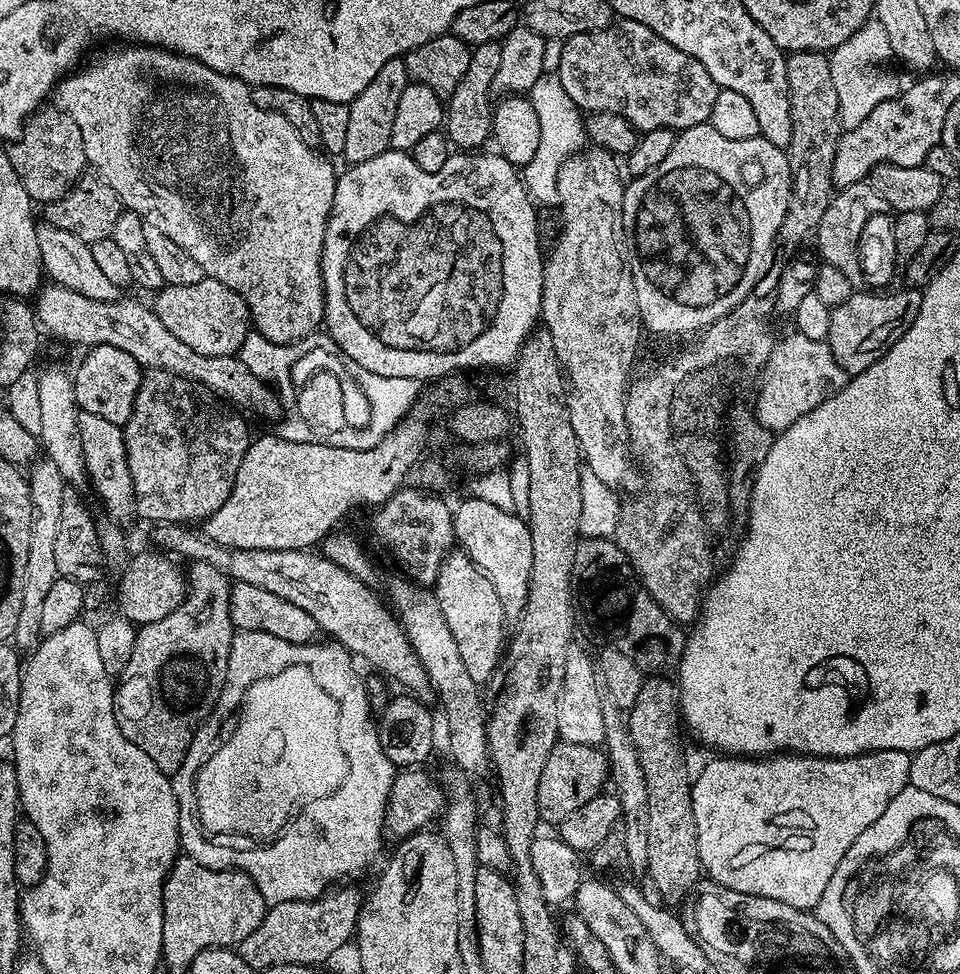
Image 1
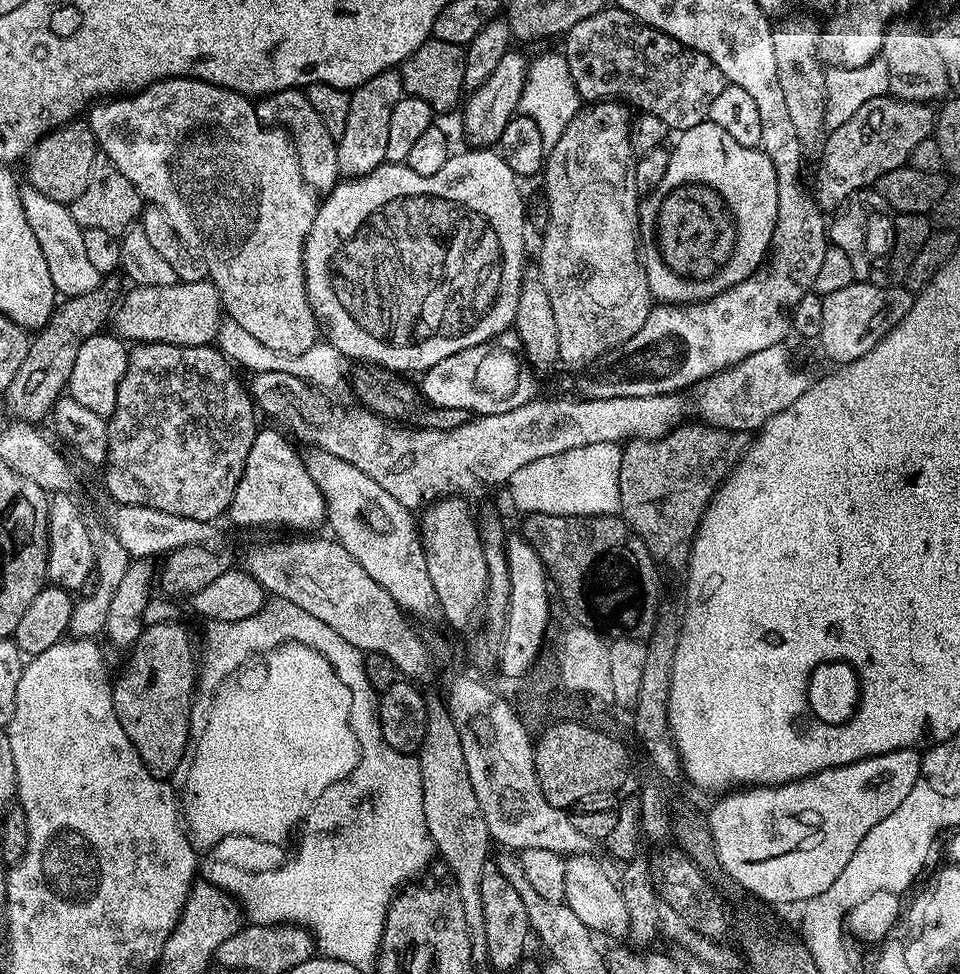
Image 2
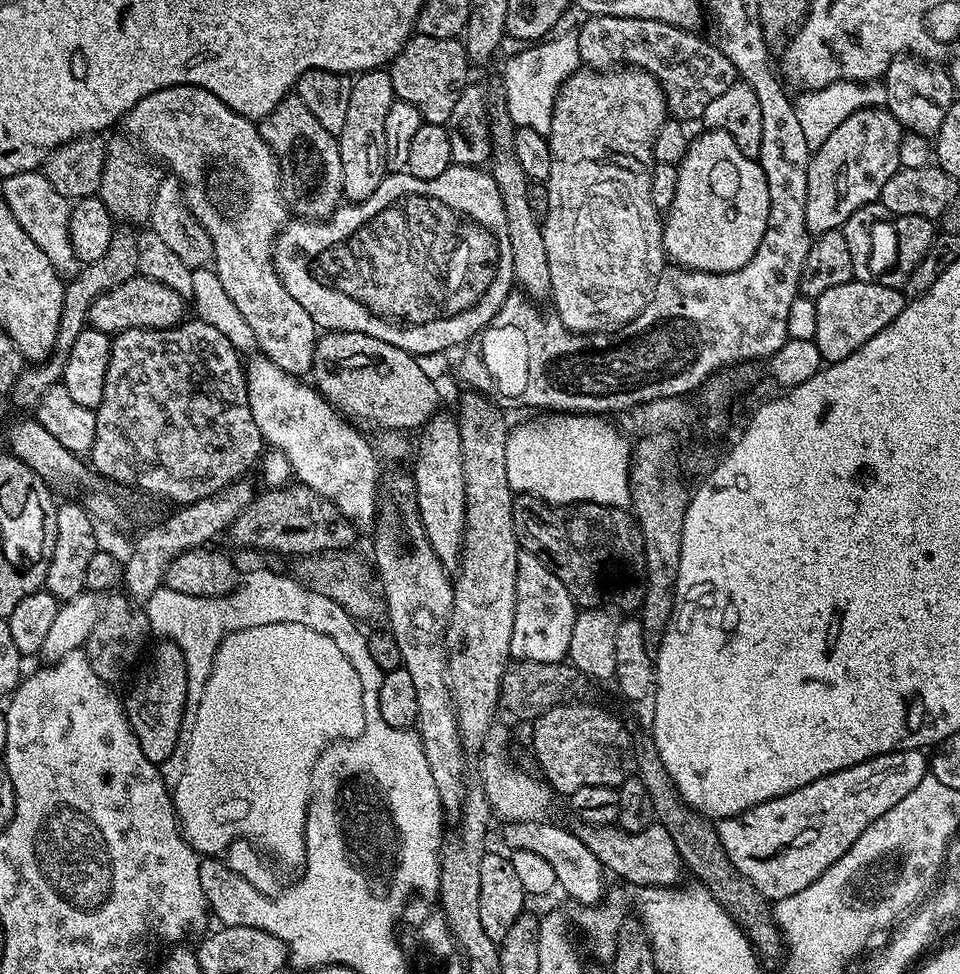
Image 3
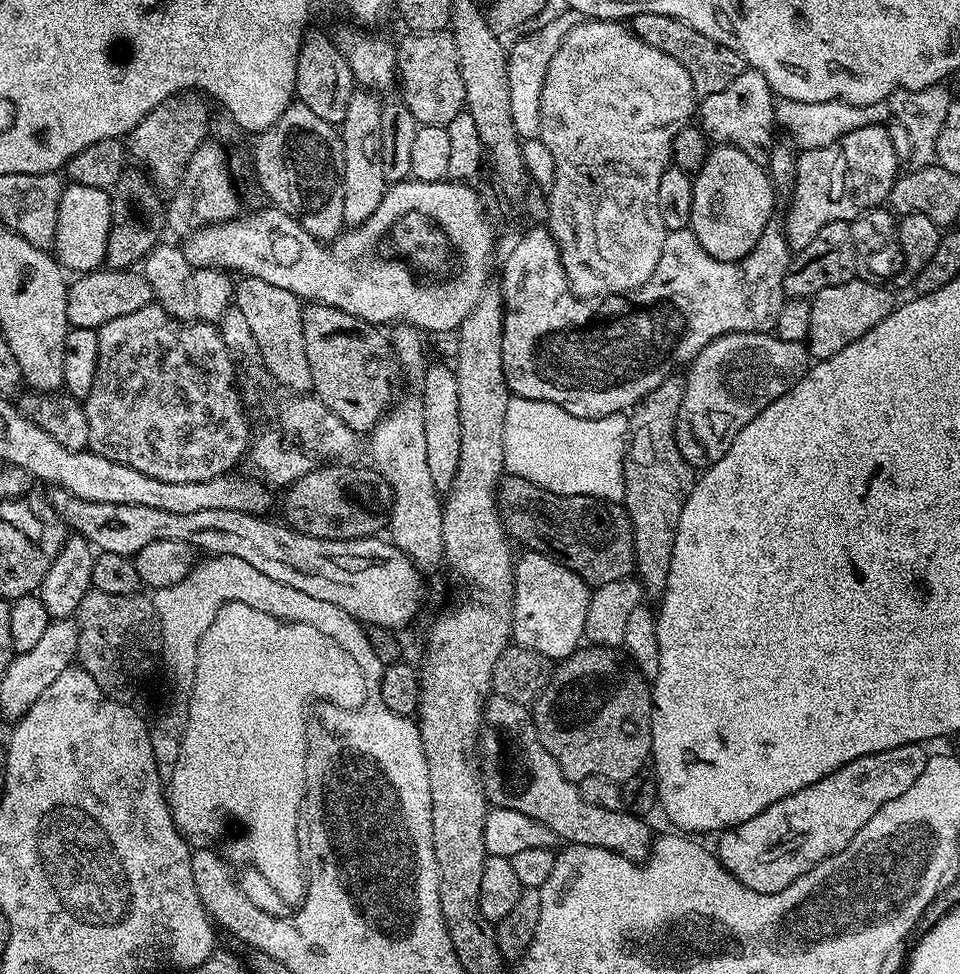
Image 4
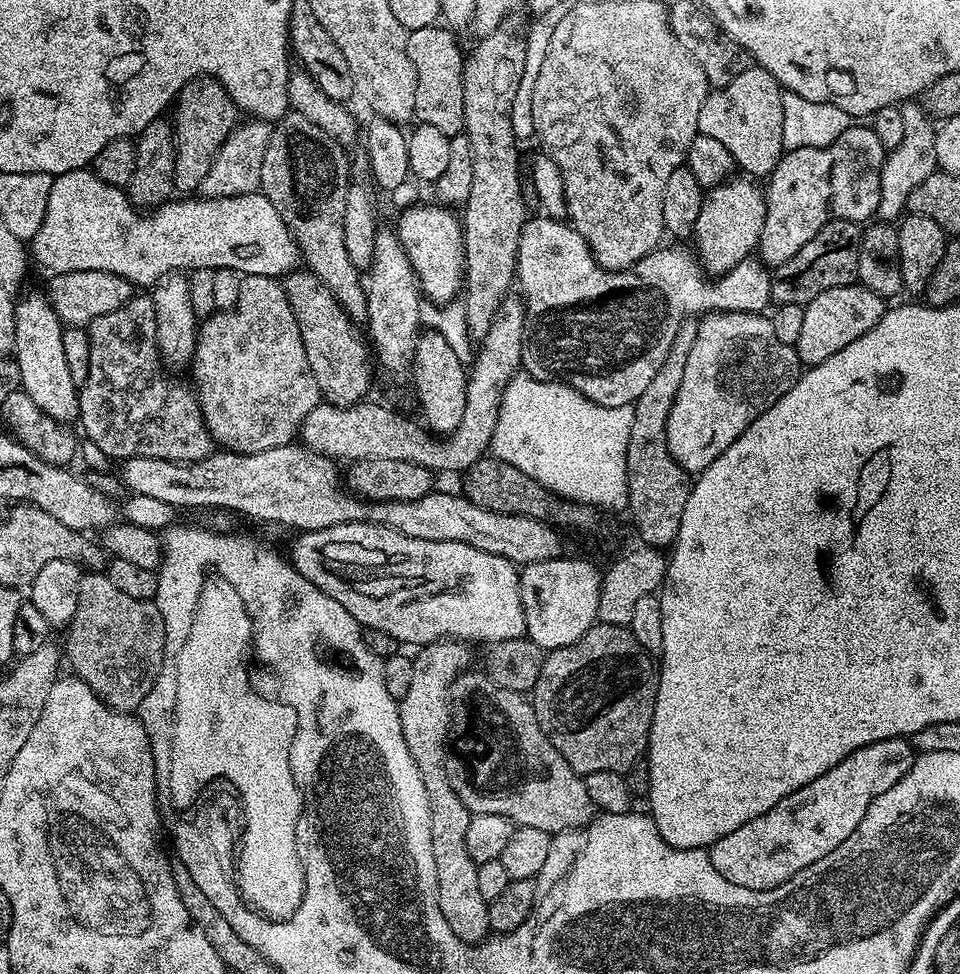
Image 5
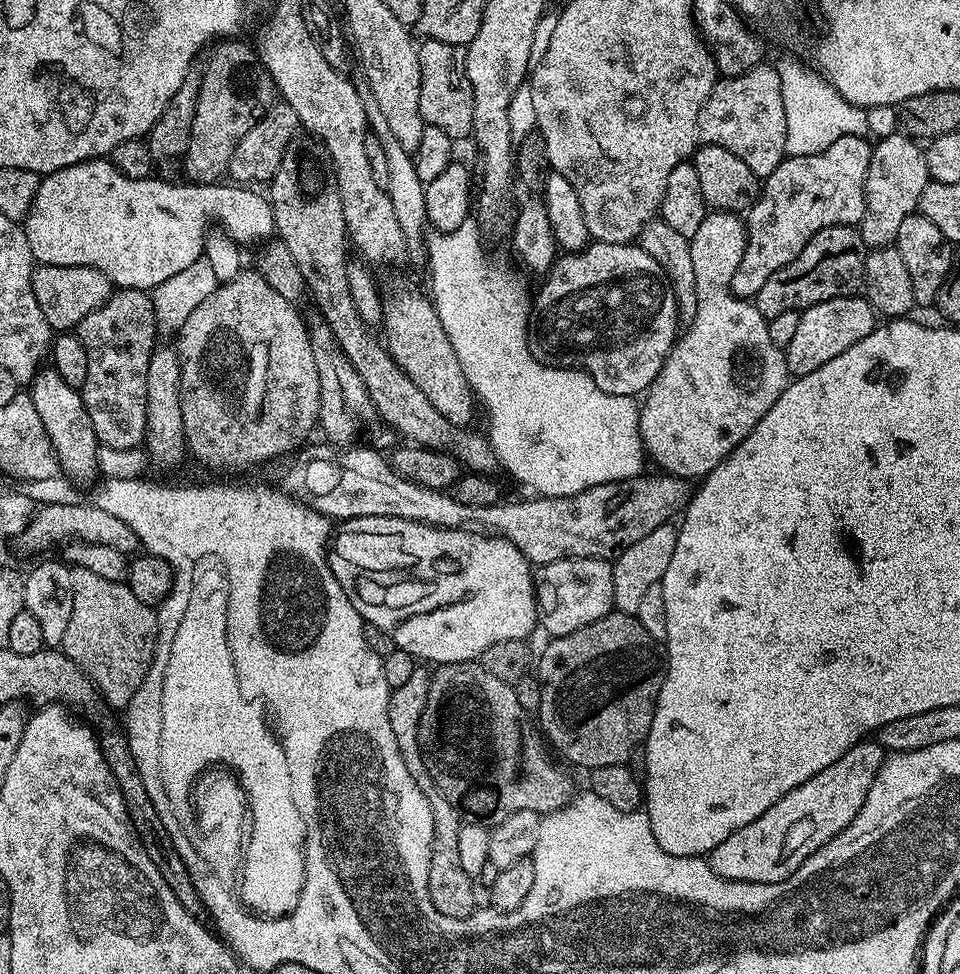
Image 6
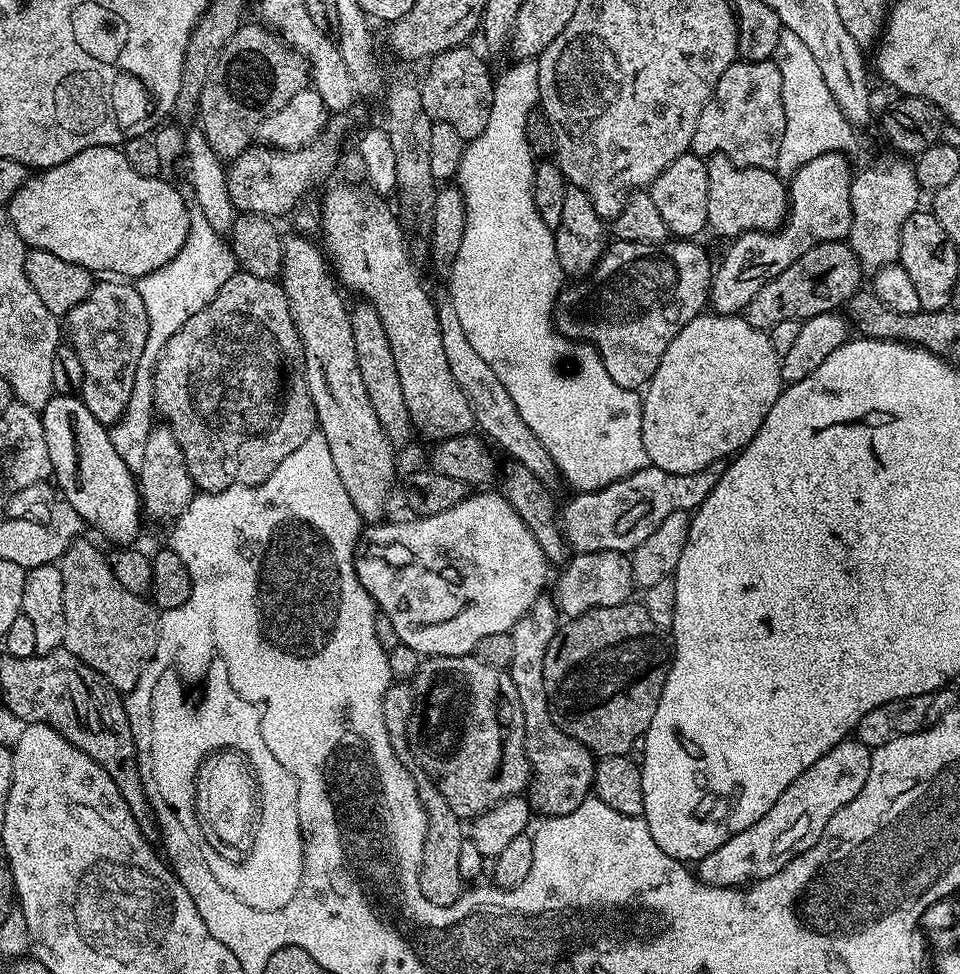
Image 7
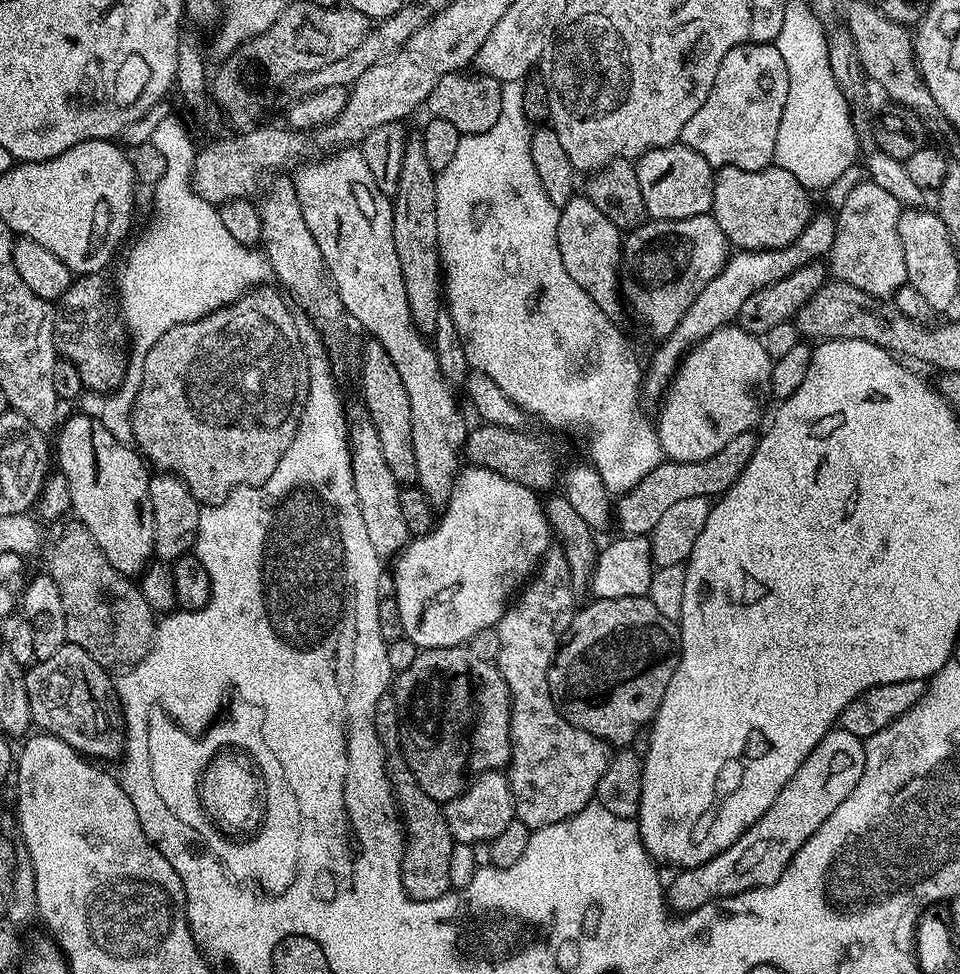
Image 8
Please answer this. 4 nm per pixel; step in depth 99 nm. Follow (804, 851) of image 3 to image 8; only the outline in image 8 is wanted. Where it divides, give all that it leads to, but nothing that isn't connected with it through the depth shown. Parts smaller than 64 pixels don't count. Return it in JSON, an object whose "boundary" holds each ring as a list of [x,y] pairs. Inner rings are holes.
{"boundary":[[[835,727],[826,733],[822,742],[806,754],[806,762],[794,770],[794,778],[782,786],[778,798],[774,798],[770,810],[754,822],[722,854],[710,858],[710,862],[697,868],[682,868],[676,877],[666,884],[666,903],[673,913],[693,912],[706,906],[711,900],[726,896],[737,896],[749,888],[761,888],[773,882],[784,873],[784,868],[794,858],[796,851],[807,842],[810,834],[834,814],[835,808],[846,799],[846,794],[858,786],[866,762],[864,740],[850,734],[850,730]]]}

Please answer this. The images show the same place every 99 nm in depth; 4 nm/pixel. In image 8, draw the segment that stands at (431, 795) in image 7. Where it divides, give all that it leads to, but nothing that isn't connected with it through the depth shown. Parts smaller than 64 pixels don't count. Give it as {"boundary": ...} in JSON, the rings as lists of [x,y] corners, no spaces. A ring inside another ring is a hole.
{"boundary":[[[386,694],[378,698],[378,706],[374,710],[374,726],[380,744],[387,753],[384,765],[388,771],[388,781],[392,783],[392,790],[396,794],[398,815],[404,825],[404,889],[411,900],[437,900],[449,895],[452,888],[450,854],[454,843],[446,826],[441,801],[430,798],[430,794],[418,786],[410,766],[404,761],[404,754],[400,751],[400,712],[396,709],[395,695]]]}

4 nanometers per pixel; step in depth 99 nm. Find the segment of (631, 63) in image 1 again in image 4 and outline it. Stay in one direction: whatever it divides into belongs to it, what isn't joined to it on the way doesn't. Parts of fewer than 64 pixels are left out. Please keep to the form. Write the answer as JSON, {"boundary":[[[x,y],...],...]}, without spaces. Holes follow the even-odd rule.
{"boundary":[[[638,14],[631,17],[630,27],[650,46],[670,54],[670,58],[679,62],[686,74],[690,74],[690,82],[701,97],[718,94],[718,90],[730,86],[730,82],[734,82],[734,78],[738,78],[738,74],[742,74],[746,67],[746,61],[734,50],[698,34],[698,30],[686,26],[681,20],[662,14]]]}

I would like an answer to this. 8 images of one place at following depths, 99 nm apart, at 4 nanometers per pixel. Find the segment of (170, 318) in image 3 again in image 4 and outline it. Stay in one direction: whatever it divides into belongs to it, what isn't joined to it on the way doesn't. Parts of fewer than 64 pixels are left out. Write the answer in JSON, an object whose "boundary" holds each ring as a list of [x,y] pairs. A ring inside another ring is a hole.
{"boundary":[[[104,266],[95,272],[77,275],[69,283],[66,314],[73,328],[97,329],[110,322],[110,318],[122,318],[122,314],[134,314],[134,310],[142,310],[153,300],[152,287],[150,282],[146,282],[143,271]]]}

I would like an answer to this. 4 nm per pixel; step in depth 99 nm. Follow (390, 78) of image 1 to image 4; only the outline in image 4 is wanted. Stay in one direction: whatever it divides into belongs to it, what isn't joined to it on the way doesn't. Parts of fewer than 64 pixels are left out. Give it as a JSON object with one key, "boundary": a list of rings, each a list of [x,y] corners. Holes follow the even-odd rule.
{"boundary":[[[372,90],[353,91],[346,105],[346,118],[339,125],[340,141],[344,147],[344,177],[342,178],[342,214],[345,225],[364,224],[374,210],[378,210],[390,184],[382,174],[382,110],[384,104]]]}

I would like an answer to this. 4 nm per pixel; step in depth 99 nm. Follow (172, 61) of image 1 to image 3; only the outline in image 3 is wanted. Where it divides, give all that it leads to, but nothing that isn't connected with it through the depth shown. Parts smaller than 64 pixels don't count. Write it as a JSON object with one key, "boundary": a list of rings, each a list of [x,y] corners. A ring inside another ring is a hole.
{"boundary":[[[183,84],[163,88],[142,98],[142,102],[135,104],[124,117],[122,128],[153,161],[161,160],[184,183],[182,203],[192,219],[206,230],[212,243],[218,282],[222,282],[222,290],[230,294],[230,302],[238,306],[238,314],[246,318],[259,351],[291,376],[307,377],[316,361],[318,329],[310,314],[302,310],[302,302],[290,298],[272,261],[272,247],[280,231],[289,223],[290,209],[280,186],[280,164],[262,138],[259,127],[230,110],[230,106],[226,106],[222,98],[210,94],[210,90]]]}

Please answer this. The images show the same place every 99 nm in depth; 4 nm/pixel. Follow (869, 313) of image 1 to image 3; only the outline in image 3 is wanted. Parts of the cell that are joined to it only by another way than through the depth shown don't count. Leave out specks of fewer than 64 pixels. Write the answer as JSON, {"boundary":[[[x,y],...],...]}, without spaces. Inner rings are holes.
{"boundary":[[[875,279],[854,280],[842,286],[834,286],[826,290],[826,294],[815,297],[818,310],[818,330],[816,331],[816,345],[820,351],[821,361],[833,364],[858,350],[878,330],[890,326],[898,314],[902,314],[906,297],[899,287],[891,288],[888,284],[876,284]]]}

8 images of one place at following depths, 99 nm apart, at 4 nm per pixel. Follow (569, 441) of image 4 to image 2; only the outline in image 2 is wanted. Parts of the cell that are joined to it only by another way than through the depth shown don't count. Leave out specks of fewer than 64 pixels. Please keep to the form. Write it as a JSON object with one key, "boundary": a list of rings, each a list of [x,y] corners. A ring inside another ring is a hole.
{"boundary":[[[591,443],[576,447],[560,455],[540,458],[512,474],[506,490],[512,496],[517,511],[524,514],[546,513],[554,516],[613,516],[620,510],[620,485],[618,474],[621,468],[623,449],[614,443]]]}

